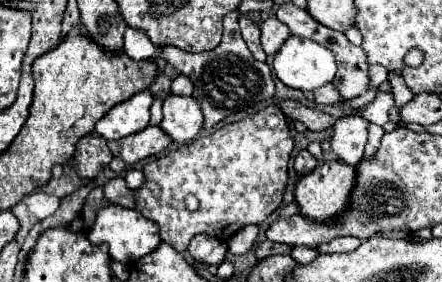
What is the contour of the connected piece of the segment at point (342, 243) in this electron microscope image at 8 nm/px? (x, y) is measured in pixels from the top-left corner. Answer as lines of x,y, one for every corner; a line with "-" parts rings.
337,237
331,243
325,243
325,245
317,247
317,251
325,253
325,255
329,255
329,253
351,253
359,247
359,243
361,241
355,239
355,237

